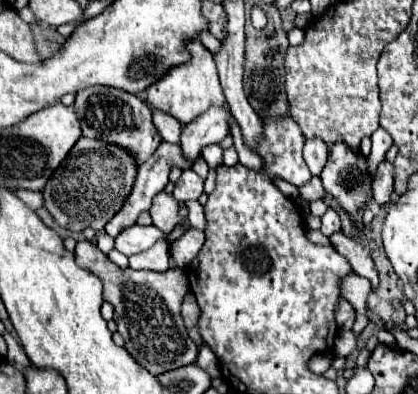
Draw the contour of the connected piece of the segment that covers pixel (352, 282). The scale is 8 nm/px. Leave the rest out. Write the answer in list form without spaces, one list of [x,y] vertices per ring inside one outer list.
[[[352,273],[342,283],[342,297],[354,307],[356,311],[356,323],[354,331],[360,333],[368,325],[368,295],[372,293],[372,285],[368,279]]]

